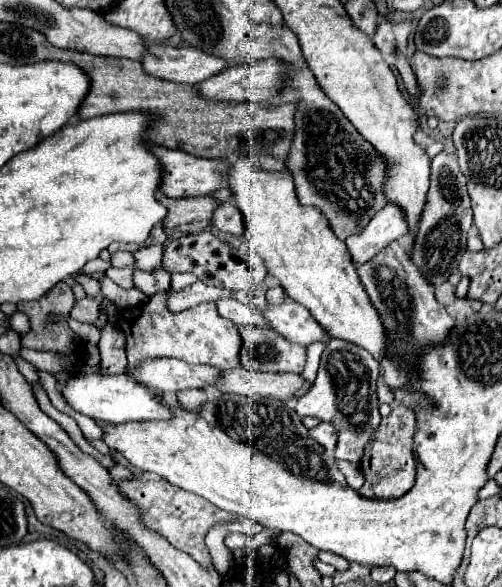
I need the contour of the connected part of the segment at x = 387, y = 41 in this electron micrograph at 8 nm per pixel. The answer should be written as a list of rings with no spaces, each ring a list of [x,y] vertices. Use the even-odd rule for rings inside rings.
[[[380,16],[380,24],[376,28],[376,34],[374,34],[374,44],[380,52],[384,54],[394,54],[396,50],[396,40],[394,40],[394,34],[392,34],[392,24],[388,20],[388,16]]]

